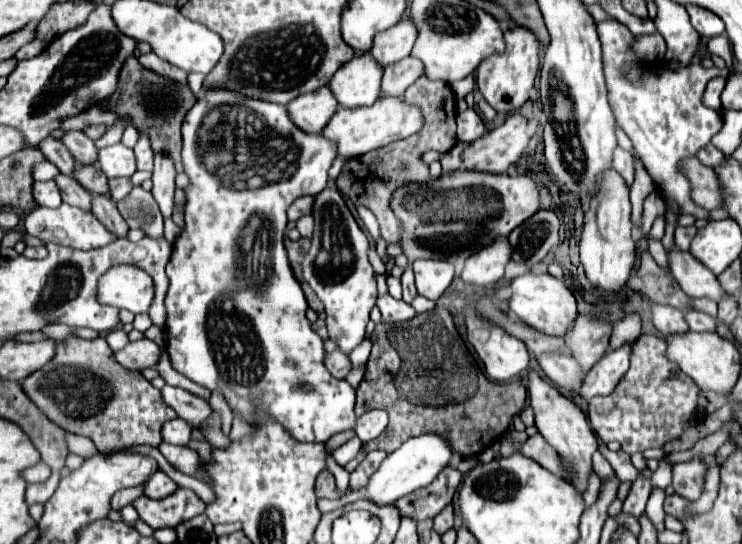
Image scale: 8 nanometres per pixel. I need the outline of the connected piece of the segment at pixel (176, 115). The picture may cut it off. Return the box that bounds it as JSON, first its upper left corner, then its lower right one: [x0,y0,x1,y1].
[102,55,196,171]

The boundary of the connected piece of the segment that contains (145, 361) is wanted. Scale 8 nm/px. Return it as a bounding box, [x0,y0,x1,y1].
[116,339,160,371]

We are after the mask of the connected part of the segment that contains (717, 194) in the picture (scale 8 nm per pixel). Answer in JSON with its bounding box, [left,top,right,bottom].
[680,157,722,211]

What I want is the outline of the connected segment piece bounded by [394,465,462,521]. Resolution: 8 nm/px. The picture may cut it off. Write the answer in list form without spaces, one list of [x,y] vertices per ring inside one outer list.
[[[444,467],[440,475],[430,483],[428,487],[422,487],[420,491],[412,491],[410,495],[398,499],[394,505],[400,509],[400,515],[412,517],[414,521],[422,521],[426,517],[436,517],[454,497],[458,485],[460,485],[462,473],[454,467]]]

